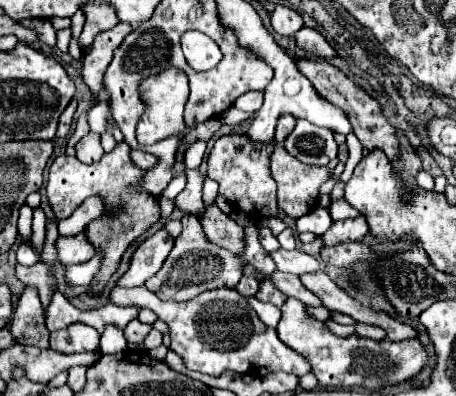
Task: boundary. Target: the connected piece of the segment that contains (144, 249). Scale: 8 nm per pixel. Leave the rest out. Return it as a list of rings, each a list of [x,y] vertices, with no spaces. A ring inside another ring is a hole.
[[[165,229],[147,237],[135,251],[129,271],[119,279],[119,287],[143,285],[143,279],[149,279],[161,269],[171,249],[173,249],[173,237]]]

